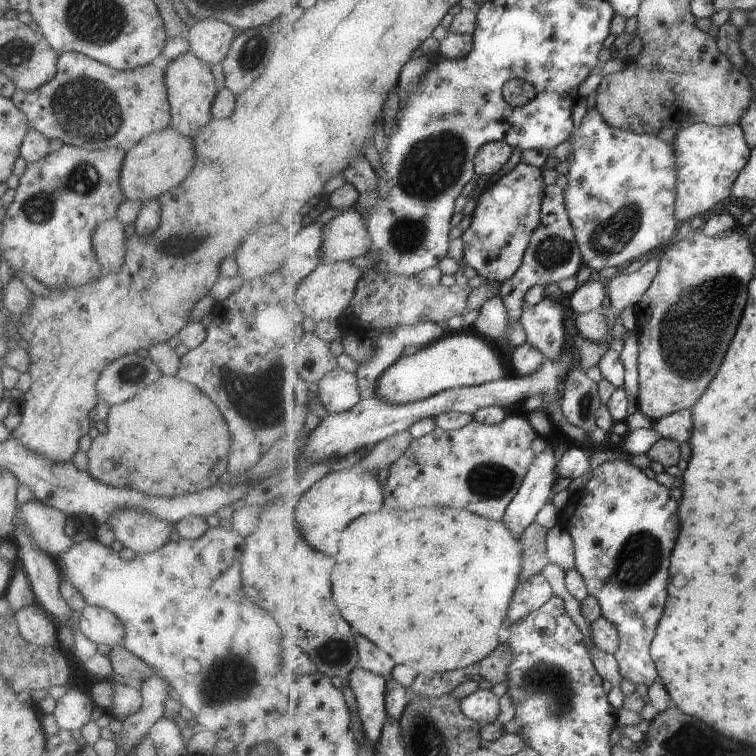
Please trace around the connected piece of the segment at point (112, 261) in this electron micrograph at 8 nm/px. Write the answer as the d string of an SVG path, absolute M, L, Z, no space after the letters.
M115 217L99 222L91 234L91 249L103 272L117 271L124 257L124 226Z

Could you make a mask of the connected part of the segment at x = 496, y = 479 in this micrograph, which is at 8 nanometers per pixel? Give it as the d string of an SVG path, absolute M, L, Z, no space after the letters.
M524 412L510 413L503 422L489 425L480 421L470 422L459 430L446 431L436 427L430 433L413 439L413 444L390 466L384 484L384 508L411 510L417 506L435 506L471 510L485 518L503 521L509 504L516 498L527 476L529 466L537 455L533 452L535 438L541 436L529 423Z

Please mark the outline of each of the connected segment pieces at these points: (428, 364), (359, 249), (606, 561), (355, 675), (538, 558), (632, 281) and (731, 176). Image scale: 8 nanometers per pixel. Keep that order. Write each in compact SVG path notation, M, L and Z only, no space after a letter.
M474 330L473 332L457 332L451 336L445 335L441 340L430 343L425 347L419 348L412 355L403 356L397 363L385 372L379 382L377 382L376 396L389 402L389 404L411 404L425 400L430 396L435 396L444 390L457 387L470 387L482 385L491 381L513 375L510 360L506 358L502 348L494 341L490 341L486 336Z
M347 210L343 214L334 217L327 216L325 223L325 261L339 262L349 261L358 256L363 256L369 250L369 230L364 222L362 211Z
M626 459L604 462L593 471L579 501L573 507L569 505L567 514L563 514L563 524L574 540L576 569L585 578L590 594L599 598L603 616L619 628L621 644L614 654L619 675L634 685L651 688L661 678L651 647L667 602L669 564L679 528L679 502L671 496L670 488L649 478Z
M358 666L350 674L348 682L355 693L366 736L376 748L389 717L386 707L387 681L385 676Z
M533 523L521 535L522 543L525 545L523 552L525 562L523 562L523 570L521 570L524 582L529 582L533 576L541 574L550 562L547 554L548 532L549 529L541 524Z
M653 256L638 271L629 274L617 272L615 277L611 278L609 294L611 308L616 313L623 312L625 308L633 309L641 302L659 272L659 264L661 264L661 258Z
M691 123L681 127L673 141L677 152L677 222L689 221L713 210L717 204L728 202L732 197L733 184L749 164L752 148L747 144L741 124L711 126Z

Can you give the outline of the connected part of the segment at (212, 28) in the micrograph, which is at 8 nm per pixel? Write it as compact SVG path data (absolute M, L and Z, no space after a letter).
M216 19L190 21L187 32L188 52L209 68L224 60L237 35L229 24Z

